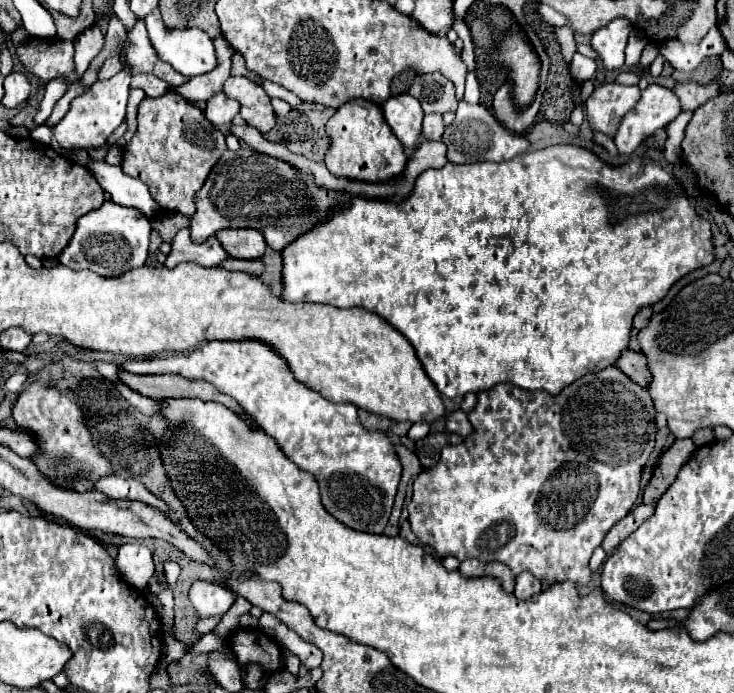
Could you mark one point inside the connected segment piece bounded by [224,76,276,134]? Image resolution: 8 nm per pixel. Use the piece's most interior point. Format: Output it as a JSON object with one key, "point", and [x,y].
{"point":[255,108]}

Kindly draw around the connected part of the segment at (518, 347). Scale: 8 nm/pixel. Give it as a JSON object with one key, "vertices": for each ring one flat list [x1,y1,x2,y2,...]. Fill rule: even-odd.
{"vertices":[[554,144,554,146,548,146,544,150,534,150,534,152,524,152,520,156,516,156,514,160,508,160,508,162,478,162,478,164,464,164,464,166,456,166,452,162,448,162,444,168,428,168,420,174,418,178,418,184,412,192,412,196,408,196,402,204,392,204,392,202,382,202,382,200,368,200,368,198,362,198,362,196,356,196,352,200,352,208,350,210,332,210,332,218,324,224,320,224,318,228,314,228,312,232,308,232,306,236,300,236,298,240,294,240,290,246,286,246,282,250,282,258,284,258,284,274,282,274,282,280,284,280,284,294,282,294,282,300,286,302,318,302,318,304,330,304,330,306,336,306,336,308,350,308,350,306,360,306,360,308,366,308,382,318,386,318,396,330,400,330,408,340,410,344,414,346,416,350,416,356,418,360,422,362,428,378,434,382,434,386,438,388,438,392,442,396,448,396,448,398,456,398,456,396,464,396,466,392,482,392,482,390,490,390,494,384,500,384,500,382,512,382,524,390,546,390,550,394,558,394,562,392,562,388,566,388,568,384,572,384,574,380,586,376,586,374,594,374,594,372,600,372,602,368,606,366,612,366,620,356,622,352,628,348,628,342,630,342,630,334,632,334,632,320,634,316,646,308,646,306,654,306,656,302,660,302,668,290,672,288,674,282,678,282,682,276,690,274,692,270,696,268,702,268,702,266,708,266,716,260,716,252,714,252,714,236,712,236,712,224,708,220,704,220,700,216,700,212,696,210,694,202,686,196,686,192,682,190,680,182,670,176,656,160,652,160,650,156,632,156,632,160,628,160,626,164,622,166,610,166,606,164,604,160,600,160,598,156,594,156,590,150,582,148,582,146,576,146,576,144]]}

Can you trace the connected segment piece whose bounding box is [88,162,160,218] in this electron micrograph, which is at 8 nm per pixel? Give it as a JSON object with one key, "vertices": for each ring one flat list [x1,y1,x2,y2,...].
{"vertices":[[92,162,88,166,90,166,94,178,98,180,98,184,102,186,102,190,106,194,110,194,110,198,116,204,138,208,148,218,158,214,160,206,150,196,148,186,142,184,140,180,124,174,120,166,110,166,106,162]]}

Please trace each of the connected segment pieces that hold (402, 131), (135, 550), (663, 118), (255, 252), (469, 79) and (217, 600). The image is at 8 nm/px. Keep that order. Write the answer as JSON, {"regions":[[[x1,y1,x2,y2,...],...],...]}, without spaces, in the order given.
{"regions":[[[410,94,390,96,386,102,382,102,382,112,392,132,398,136,398,140,406,148,416,148,418,138,422,134,422,116,424,116,418,100,414,100]],[[138,542,122,544,118,548,116,564,118,564,118,570,124,576,124,580,138,590,146,588,148,582,156,574,152,552,146,544,138,544]],[[650,84,642,90,638,104,630,110,618,126,614,136,620,154,632,154,642,140,652,136,658,128,664,128,680,114,680,104,674,92,660,84]],[[228,228,222,232,216,232,218,240,222,240,222,246,226,252,230,252,232,258,246,258,254,260,260,258,266,250,266,240,258,230,252,228]],[[470,72,470,74,466,76,464,100,466,100,468,104,478,104,478,100,480,100,480,86,478,86,478,80,476,80,474,72]],[[196,580,190,588,190,602,198,610,200,618,226,614,234,600,236,600,234,592,208,580]]]}

